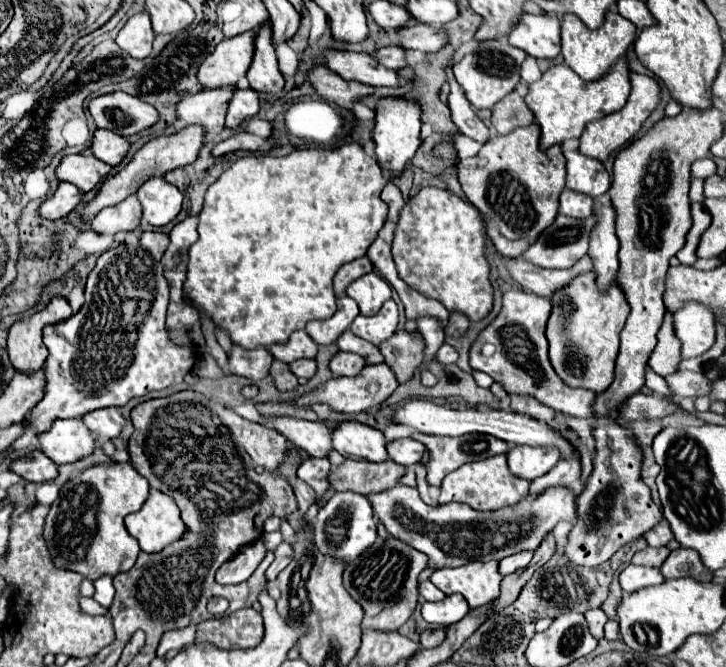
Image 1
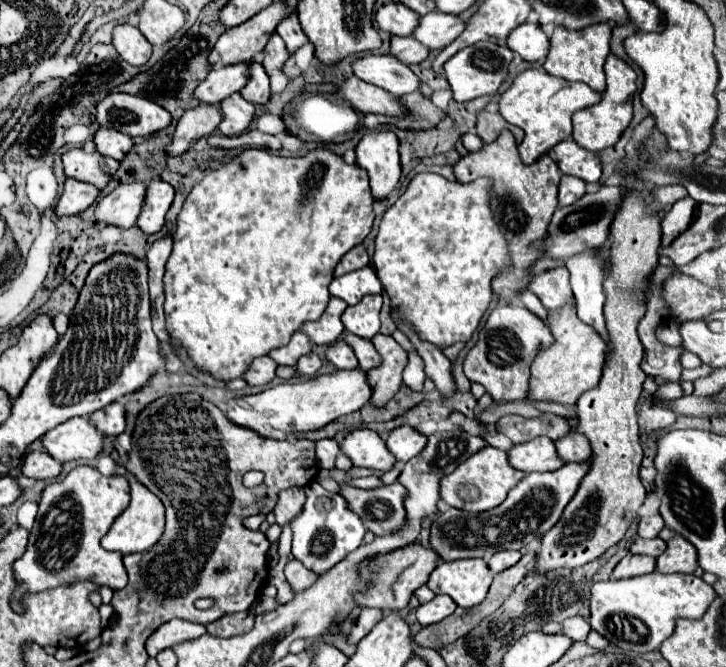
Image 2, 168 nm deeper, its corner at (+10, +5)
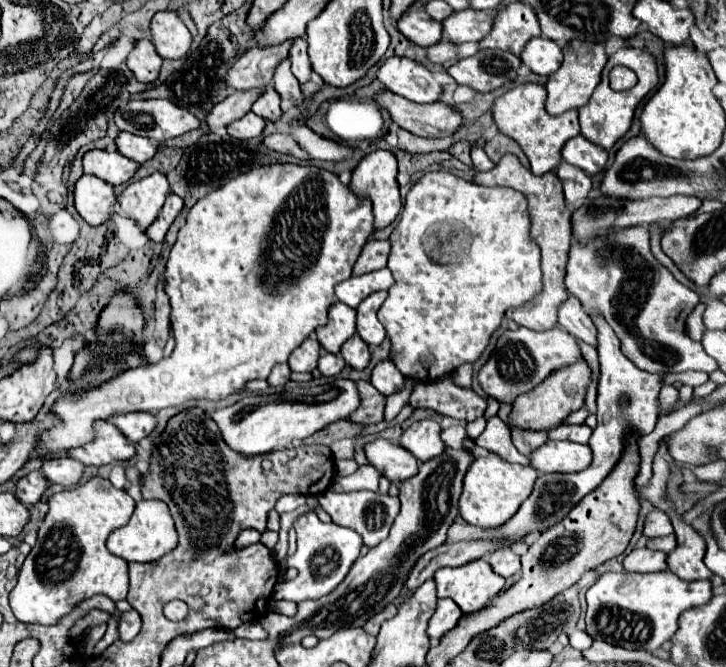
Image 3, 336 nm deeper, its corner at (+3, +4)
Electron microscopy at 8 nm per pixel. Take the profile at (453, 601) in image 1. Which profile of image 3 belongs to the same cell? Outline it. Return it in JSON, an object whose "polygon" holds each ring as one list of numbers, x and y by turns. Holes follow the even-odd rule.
{"polygon":[[439,599,437,601,437,611,429,621,429,631,427,631,429,637,441,639,447,631,451,631,459,623,461,615,463,613,459,611,459,605,455,605,455,601]]}

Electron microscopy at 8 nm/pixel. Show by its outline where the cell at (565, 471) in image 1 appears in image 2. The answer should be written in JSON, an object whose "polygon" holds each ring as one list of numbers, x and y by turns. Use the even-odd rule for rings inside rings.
{"polygon":[[574,426,572,432,560,440,556,440,556,450,564,464,568,462,584,462,590,456,590,444,584,436,576,434]]}

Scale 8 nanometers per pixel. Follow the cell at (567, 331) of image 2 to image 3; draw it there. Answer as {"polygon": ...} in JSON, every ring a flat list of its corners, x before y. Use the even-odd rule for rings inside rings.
{"polygon":[[579,361,573,365,567,365,555,373,551,373,539,387,535,387,531,393,519,395,513,403,509,425,515,429,529,429,529,431,549,431,555,425,563,423,563,419,581,409,585,405,585,389,591,381,591,369,587,367,587,361]]}

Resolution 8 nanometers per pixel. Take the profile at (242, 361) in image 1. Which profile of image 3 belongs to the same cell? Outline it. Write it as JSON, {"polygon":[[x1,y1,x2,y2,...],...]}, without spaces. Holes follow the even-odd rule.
{"polygon":[[275,365,271,375,269,375,269,385,271,387,279,387,279,385,285,385,289,381,289,375,291,375,291,369,289,365]]}

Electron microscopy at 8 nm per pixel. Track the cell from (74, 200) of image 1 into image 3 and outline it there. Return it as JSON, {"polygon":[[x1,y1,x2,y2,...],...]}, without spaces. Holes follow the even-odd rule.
{"polygon":[[83,175,77,181,75,207,89,225,97,227,107,223,113,215,113,205,115,205,113,185,95,175]]}

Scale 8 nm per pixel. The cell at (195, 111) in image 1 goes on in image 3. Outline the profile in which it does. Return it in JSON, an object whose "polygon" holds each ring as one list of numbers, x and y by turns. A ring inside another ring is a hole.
{"polygon":[[293,39,283,41,279,45,255,45,249,51,245,51,237,63,227,73,227,85,231,89,255,89,255,87,267,87,271,85,275,67,289,57]]}

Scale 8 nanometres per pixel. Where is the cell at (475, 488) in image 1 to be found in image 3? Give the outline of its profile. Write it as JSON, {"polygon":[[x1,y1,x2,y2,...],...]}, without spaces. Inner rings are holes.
{"polygon":[[495,453,477,457,471,463,471,467,465,475,465,481,463,481,463,493,459,499,459,515,467,523,483,527,483,529,499,527,499,525,507,523,507,519,511,519,511,515,515,515,515,511,521,507,523,499,527,499,527,495,531,495,535,479,537,479,537,471,533,467,511,465]]}

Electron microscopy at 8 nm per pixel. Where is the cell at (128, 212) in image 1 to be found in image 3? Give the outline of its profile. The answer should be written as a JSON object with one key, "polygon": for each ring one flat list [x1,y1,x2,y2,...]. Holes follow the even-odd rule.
{"polygon":[[153,173,125,187,125,191,117,197,115,213,131,217,143,229,147,229,157,219,167,193,171,193,167,177,163,173]]}

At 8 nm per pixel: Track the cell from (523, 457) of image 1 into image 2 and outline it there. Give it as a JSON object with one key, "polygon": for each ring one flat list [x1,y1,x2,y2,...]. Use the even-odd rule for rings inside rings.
{"polygon":[[544,436,514,444,508,452,508,462,522,472,552,472,564,466,556,454,554,442]]}

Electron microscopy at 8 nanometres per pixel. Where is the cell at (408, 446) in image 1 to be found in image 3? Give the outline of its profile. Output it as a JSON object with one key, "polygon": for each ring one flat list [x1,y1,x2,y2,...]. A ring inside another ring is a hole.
{"polygon":[[419,421,413,423,401,437,401,445,411,451,419,461,433,459,445,451,441,439,441,425,437,421]]}

